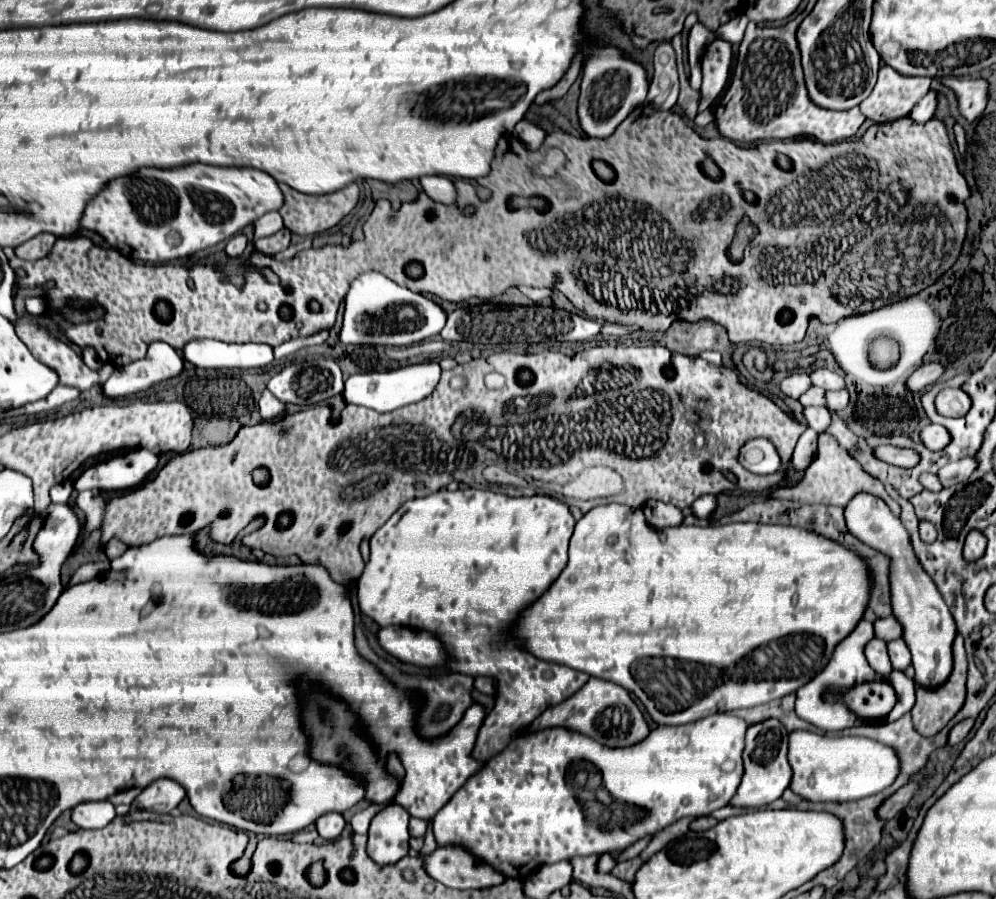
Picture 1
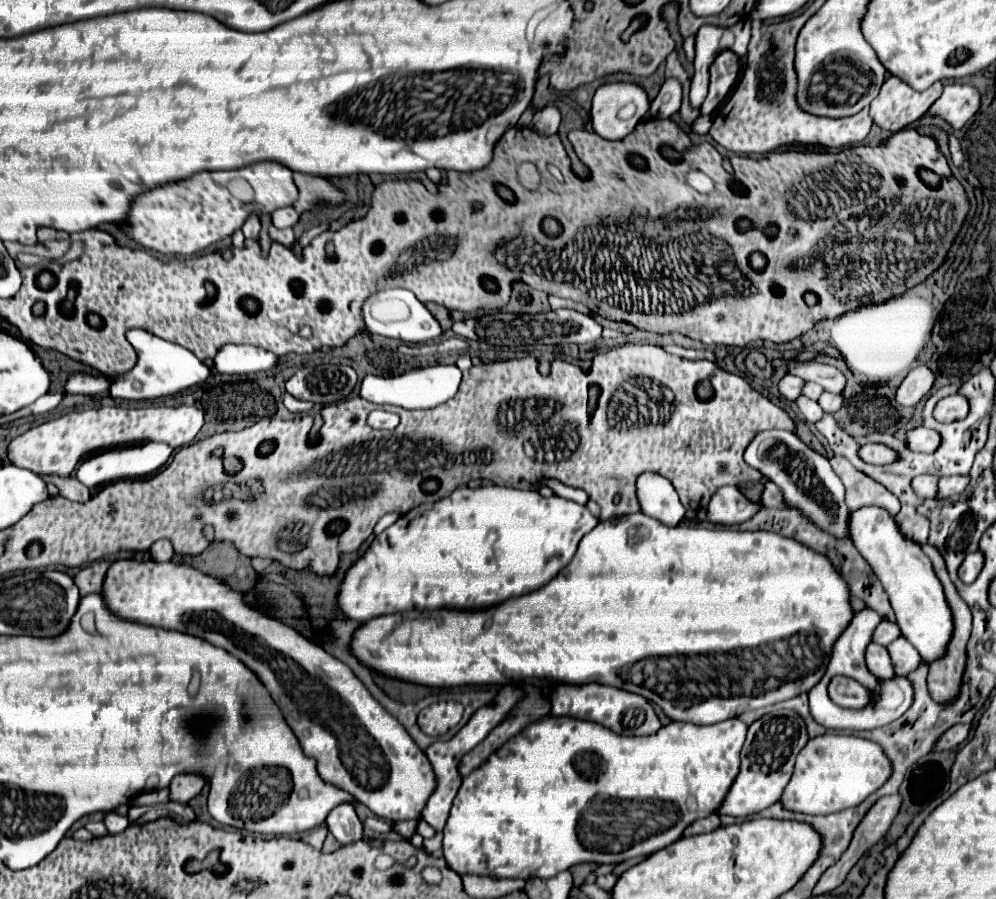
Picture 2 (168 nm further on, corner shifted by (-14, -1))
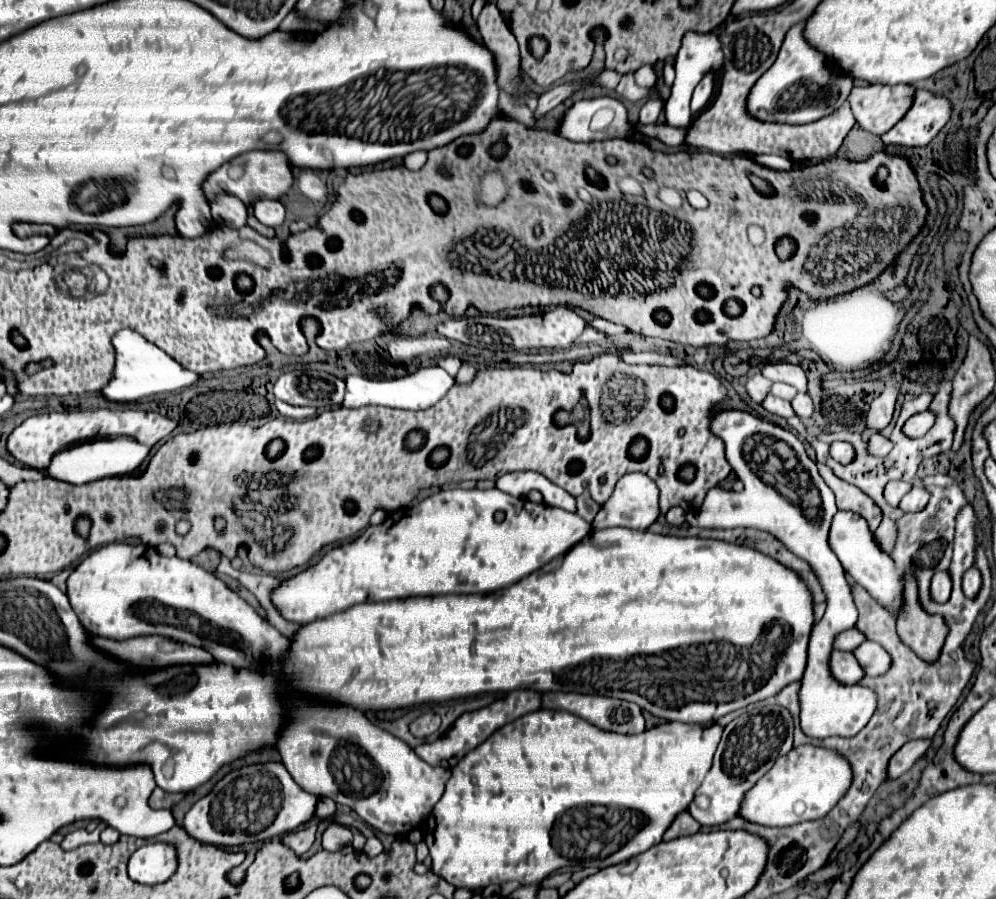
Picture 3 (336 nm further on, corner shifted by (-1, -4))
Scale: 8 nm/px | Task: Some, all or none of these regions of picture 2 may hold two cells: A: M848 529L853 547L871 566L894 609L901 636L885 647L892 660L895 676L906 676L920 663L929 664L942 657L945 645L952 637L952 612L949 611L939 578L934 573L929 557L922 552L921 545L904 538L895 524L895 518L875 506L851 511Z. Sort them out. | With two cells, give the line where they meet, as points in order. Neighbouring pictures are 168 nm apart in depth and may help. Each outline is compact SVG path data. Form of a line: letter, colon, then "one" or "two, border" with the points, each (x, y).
A: two, border (901, 636), (913, 646), (923, 661)

